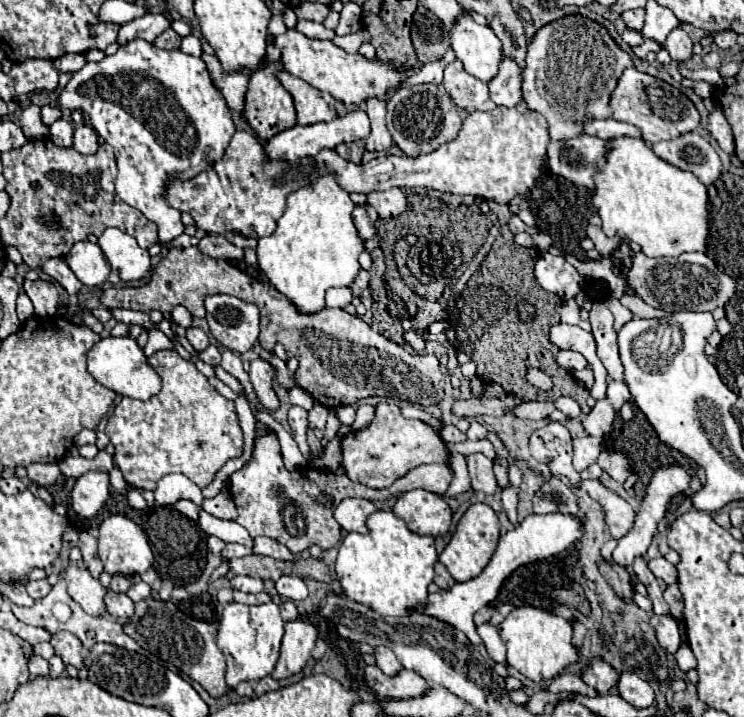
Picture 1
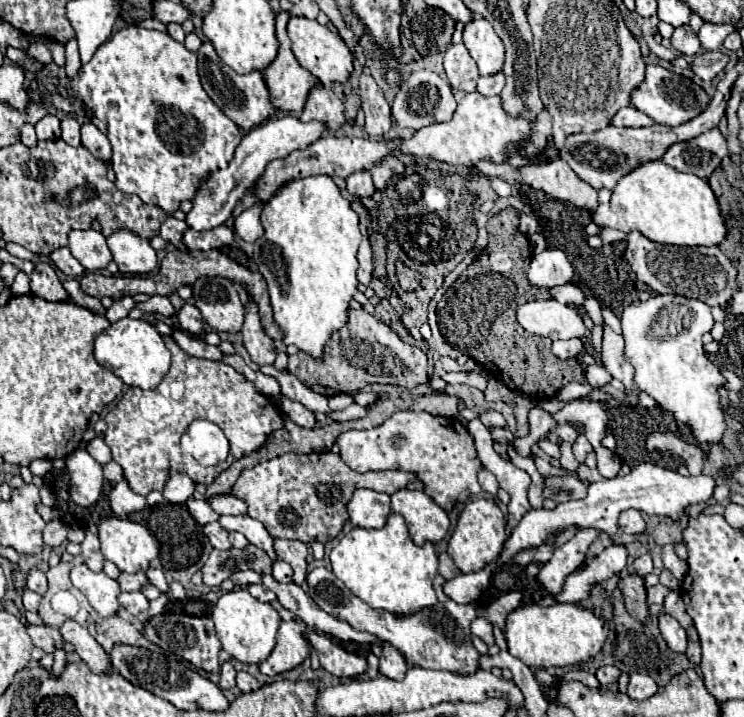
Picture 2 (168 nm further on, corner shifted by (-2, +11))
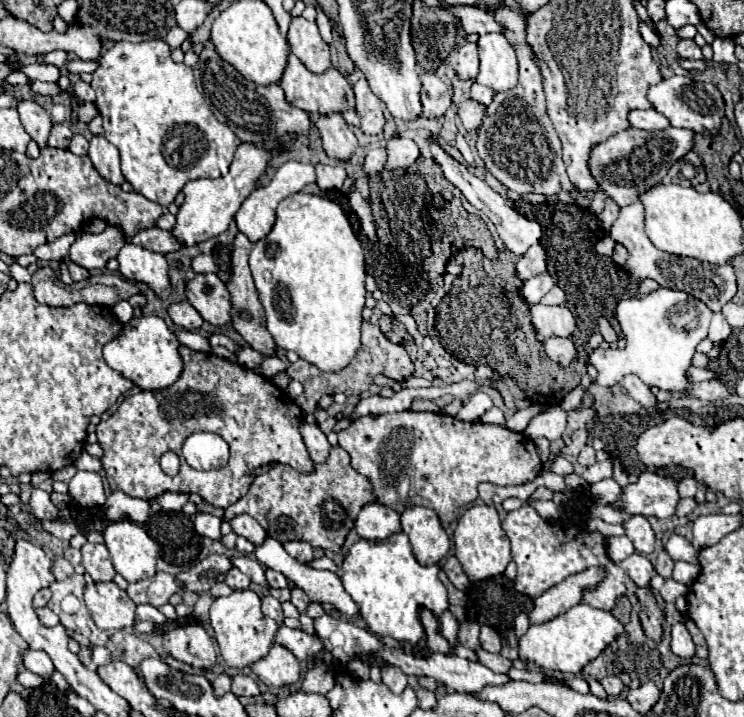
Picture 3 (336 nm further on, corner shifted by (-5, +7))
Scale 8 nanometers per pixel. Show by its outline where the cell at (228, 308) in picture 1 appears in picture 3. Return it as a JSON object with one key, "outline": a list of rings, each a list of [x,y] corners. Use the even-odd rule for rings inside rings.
{"outline":[[[196,274],[186,284],[186,300],[212,326],[230,322],[230,296],[226,284],[216,274]]]}

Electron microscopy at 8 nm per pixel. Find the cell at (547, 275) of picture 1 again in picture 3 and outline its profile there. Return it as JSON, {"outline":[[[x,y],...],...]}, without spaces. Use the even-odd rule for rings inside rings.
{"outline":[[[550,272],[526,280],[524,290],[522,290],[522,296],[524,296],[526,304],[530,304],[530,306],[532,306],[532,304],[538,304],[540,298],[542,298],[554,284],[556,284],[556,280],[554,280],[554,276],[552,276]]]}

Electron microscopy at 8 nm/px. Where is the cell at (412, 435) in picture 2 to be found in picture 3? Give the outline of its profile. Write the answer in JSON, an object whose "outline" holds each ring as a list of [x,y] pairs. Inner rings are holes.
{"outline":[[[434,412],[368,414],[340,430],[338,444],[350,454],[352,468],[370,480],[376,502],[398,514],[412,506],[432,508],[444,528],[476,500],[480,482],[518,486],[532,482],[542,472],[542,460],[528,436],[504,426],[462,422]]]}

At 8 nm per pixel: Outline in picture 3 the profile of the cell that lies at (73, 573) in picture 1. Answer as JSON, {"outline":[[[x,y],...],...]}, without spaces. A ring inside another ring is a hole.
{"outline":[[[114,582],[86,584],[84,600],[98,628],[122,630],[134,626],[136,622],[136,614],[134,614],[136,604]]]}

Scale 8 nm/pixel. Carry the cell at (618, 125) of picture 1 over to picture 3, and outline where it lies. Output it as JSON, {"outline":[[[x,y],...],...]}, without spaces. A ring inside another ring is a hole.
{"outline":[[[654,108],[648,110],[632,110],[630,112],[630,124],[640,130],[666,130],[670,126],[668,118],[656,112]]]}

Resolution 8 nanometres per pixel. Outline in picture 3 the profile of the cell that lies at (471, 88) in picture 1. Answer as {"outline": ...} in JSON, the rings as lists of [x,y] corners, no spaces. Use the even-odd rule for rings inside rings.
{"outline":[[[466,42],[464,46],[458,46],[450,56],[448,62],[456,70],[456,74],[466,80],[466,78],[476,78],[478,74],[478,50],[476,44]]]}

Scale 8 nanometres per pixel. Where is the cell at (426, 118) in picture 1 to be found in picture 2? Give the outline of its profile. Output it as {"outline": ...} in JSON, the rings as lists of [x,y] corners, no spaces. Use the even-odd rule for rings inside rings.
{"outline":[[[417,70],[417,72],[411,72],[411,76],[399,86],[391,110],[393,110],[393,118],[397,120],[397,124],[401,128],[421,130],[431,124],[449,122],[455,114],[455,106],[457,106],[457,102],[453,98],[451,84],[445,78],[441,78],[439,74],[435,74],[431,70]]]}

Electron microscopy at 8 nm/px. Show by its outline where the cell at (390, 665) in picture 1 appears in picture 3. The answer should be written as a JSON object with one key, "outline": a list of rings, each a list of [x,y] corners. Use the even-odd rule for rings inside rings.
{"outline":[[[386,666],[382,668],[382,682],[388,686],[388,690],[392,694],[402,694],[406,688],[406,676],[404,672],[400,672],[400,668],[396,666]]]}

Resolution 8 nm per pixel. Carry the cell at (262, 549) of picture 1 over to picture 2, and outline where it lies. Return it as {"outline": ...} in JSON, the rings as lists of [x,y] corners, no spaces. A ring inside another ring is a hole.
{"outline":[[[275,538],[275,552],[279,556],[279,560],[285,560],[293,566],[295,570],[295,576],[293,576],[293,582],[295,584],[301,584],[307,576],[307,546],[299,540],[287,540],[287,538]]]}

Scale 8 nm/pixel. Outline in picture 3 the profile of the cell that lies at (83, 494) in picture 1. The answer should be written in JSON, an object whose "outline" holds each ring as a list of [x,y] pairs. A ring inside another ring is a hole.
{"outline":[[[76,472],[68,484],[71,502],[83,508],[102,506],[106,496],[102,488],[102,478],[96,472]]]}

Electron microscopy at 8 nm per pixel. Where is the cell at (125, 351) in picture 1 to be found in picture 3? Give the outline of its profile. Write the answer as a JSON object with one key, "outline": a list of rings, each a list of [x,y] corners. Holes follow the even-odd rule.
{"outline":[[[142,316],[142,318],[132,318],[128,324],[124,324],[122,334],[104,346],[104,360],[110,368],[130,378],[138,388],[160,390],[172,386],[184,370],[178,346],[180,342],[176,334],[166,326],[162,318]]]}

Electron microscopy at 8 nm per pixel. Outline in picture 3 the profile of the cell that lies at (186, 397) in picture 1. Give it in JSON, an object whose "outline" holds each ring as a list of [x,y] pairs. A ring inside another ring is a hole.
{"outline":[[[180,346],[180,354],[184,358],[184,372],[180,374],[176,384],[158,392],[142,390],[126,398],[106,422],[98,424],[96,436],[98,436],[98,444],[104,450],[104,456],[100,458],[100,462],[102,462],[102,468],[106,470],[106,480],[110,490],[122,490],[124,494],[132,498],[142,498],[142,500],[154,500],[164,492],[186,492],[186,494],[194,492],[202,496],[202,500],[206,500],[208,504],[226,508],[248,492],[248,488],[254,482],[250,474],[260,466],[266,466],[272,462],[284,462],[302,474],[314,472],[314,462],[310,460],[304,440],[300,436],[300,424],[304,420],[304,412],[282,388],[278,388],[272,380],[264,378],[262,374],[248,370],[240,364],[228,362],[224,358],[218,358],[212,352],[196,352],[186,346]],[[198,430],[208,430],[212,434],[222,436],[228,442],[230,460],[226,468],[204,472],[188,466],[188,462],[182,456],[182,444],[192,432],[198,432]],[[166,450],[174,450],[180,456],[180,472],[174,478],[164,474],[160,468],[160,456]]]}

